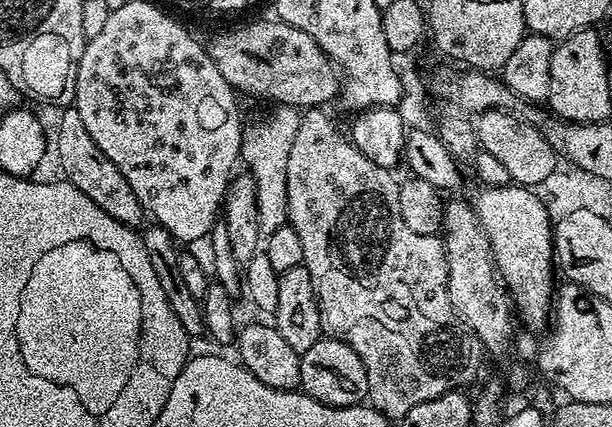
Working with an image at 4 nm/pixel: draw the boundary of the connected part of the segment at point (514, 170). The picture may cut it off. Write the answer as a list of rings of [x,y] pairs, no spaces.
[[[492,108],[489,112],[479,113],[475,117],[474,127],[477,145],[505,168],[511,183],[535,186],[544,182],[558,161],[556,151],[550,146],[550,142],[546,142],[539,127],[515,111]]]

